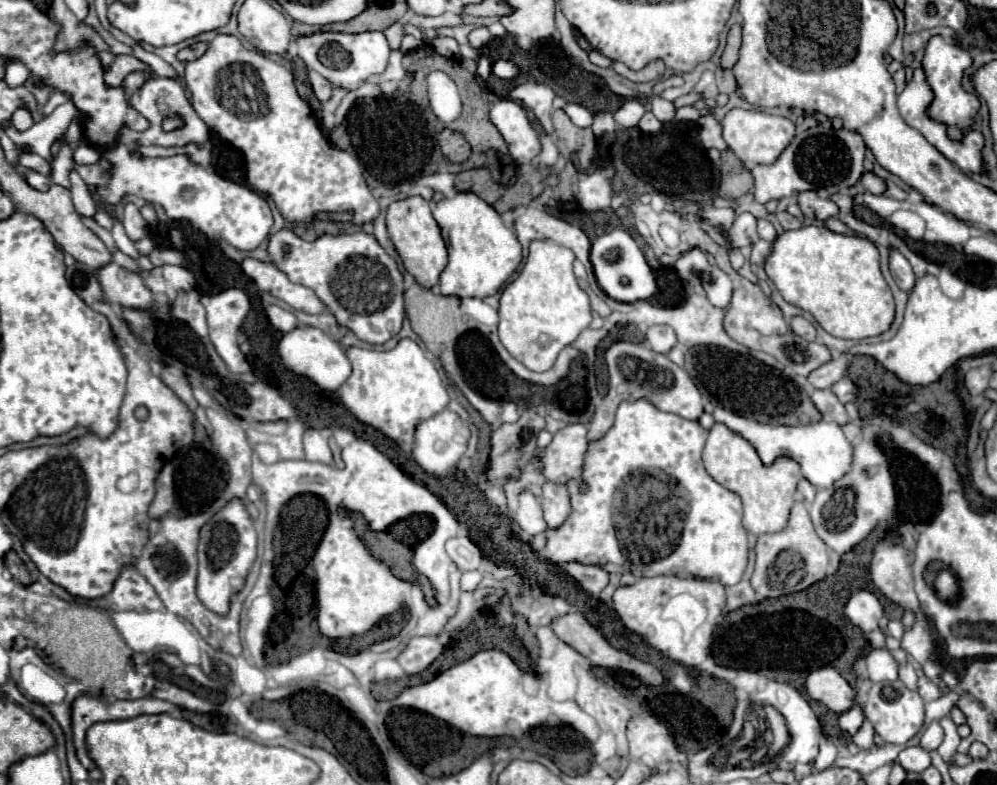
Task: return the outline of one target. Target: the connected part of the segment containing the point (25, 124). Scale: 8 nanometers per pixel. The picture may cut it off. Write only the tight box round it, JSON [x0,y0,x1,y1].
[11,107,33,131]

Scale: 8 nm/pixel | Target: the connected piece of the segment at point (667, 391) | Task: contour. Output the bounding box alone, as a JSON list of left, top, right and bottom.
[587,341,703,439]

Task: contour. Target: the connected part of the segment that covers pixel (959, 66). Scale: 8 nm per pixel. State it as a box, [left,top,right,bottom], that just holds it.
[919,35,981,141]

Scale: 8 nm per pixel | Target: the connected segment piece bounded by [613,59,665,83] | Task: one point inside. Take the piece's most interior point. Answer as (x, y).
(654, 70)

